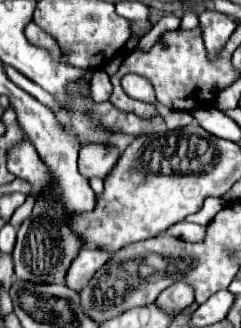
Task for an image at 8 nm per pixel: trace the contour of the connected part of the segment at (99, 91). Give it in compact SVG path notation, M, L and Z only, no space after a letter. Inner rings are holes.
M96 71L92 77L92 93L94 93L94 101L102 103L110 99L112 93L112 83L108 79L108 75L104 71Z

